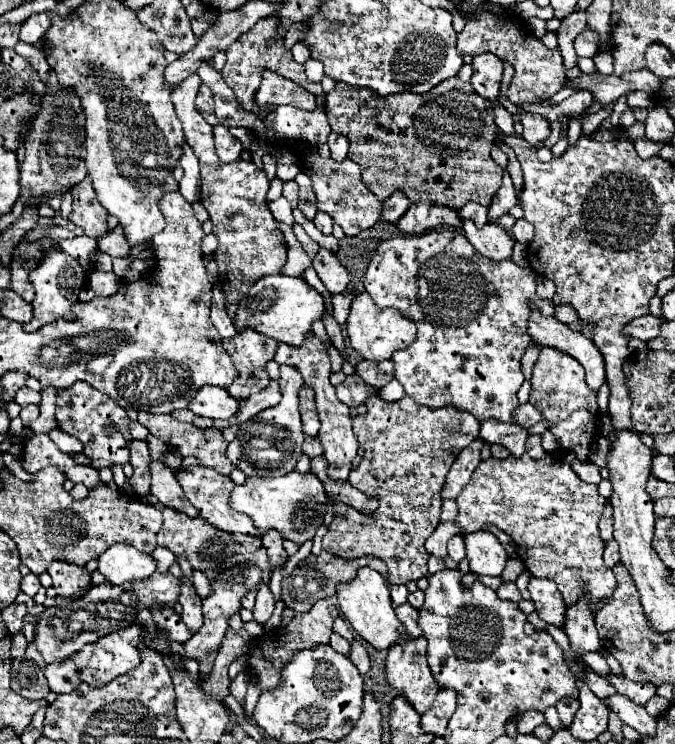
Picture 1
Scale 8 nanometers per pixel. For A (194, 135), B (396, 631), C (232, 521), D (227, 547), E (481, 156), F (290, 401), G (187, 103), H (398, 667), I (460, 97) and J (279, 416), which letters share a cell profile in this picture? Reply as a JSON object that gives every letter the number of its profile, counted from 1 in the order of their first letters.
{"A":1,"B":2,"C":3,"D":4,"E":5,"F":6,"G":1,"H":7,"I":5,"J":6}

